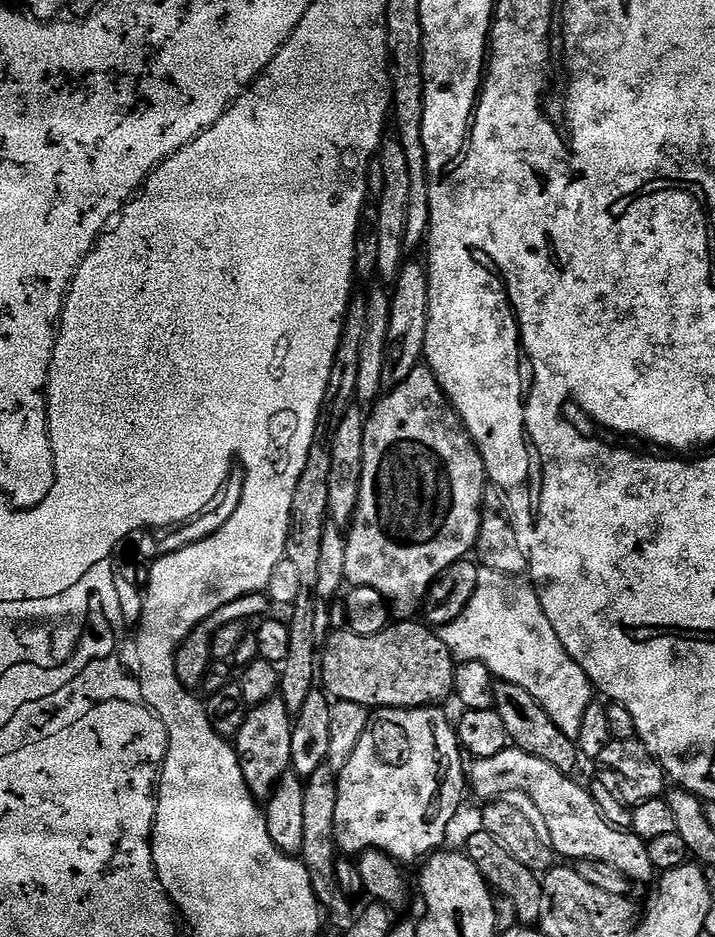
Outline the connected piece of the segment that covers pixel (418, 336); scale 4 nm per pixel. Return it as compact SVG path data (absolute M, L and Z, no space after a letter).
M409 259L400 269L400 276L396 280L394 291L391 293L389 302L389 332L385 344L385 366L382 368L381 386L384 390L391 390L405 382L416 366L421 363L430 306L427 267L421 261L419 264L418 261Z

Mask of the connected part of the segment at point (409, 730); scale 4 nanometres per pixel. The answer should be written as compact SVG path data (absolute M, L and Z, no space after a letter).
M440 706L385 708L370 720L370 731L362 734L350 762L339 769L338 810L334 810L334 834L341 853L384 852L401 865L419 865L445 847L448 827L466 796L466 761L457 729Z

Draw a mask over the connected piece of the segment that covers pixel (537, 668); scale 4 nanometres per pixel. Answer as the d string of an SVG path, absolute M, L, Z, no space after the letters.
M481 571L470 606L454 622L439 629L439 638L457 661L481 663L497 681L522 686L544 707L554 726L575 741L578 730L582 730L582 714L593 703L594 689L587 674L566 654L558 634L554 634L535 587L520 583L524 582Z

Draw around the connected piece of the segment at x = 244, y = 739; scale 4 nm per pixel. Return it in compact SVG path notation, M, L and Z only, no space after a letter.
M276 695L249 711L247 720L234 741L236 756L242 767L242 776L257 801L264 802L271 798L277 782L291 769L290 749L293 741L293 723L292 714L286 710L286 704L279 695Z

